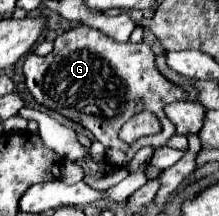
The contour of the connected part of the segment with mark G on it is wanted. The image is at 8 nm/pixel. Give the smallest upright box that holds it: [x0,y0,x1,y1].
[22,26,188,168]

